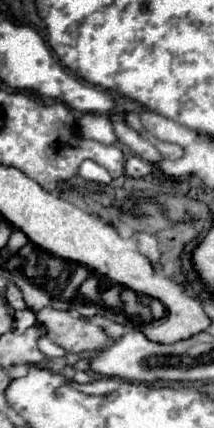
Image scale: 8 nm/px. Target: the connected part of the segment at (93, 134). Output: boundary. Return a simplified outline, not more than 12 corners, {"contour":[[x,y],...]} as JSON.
{"contour":[[83,114],[81,136],[115,144],[113,124],[105,114]]}

